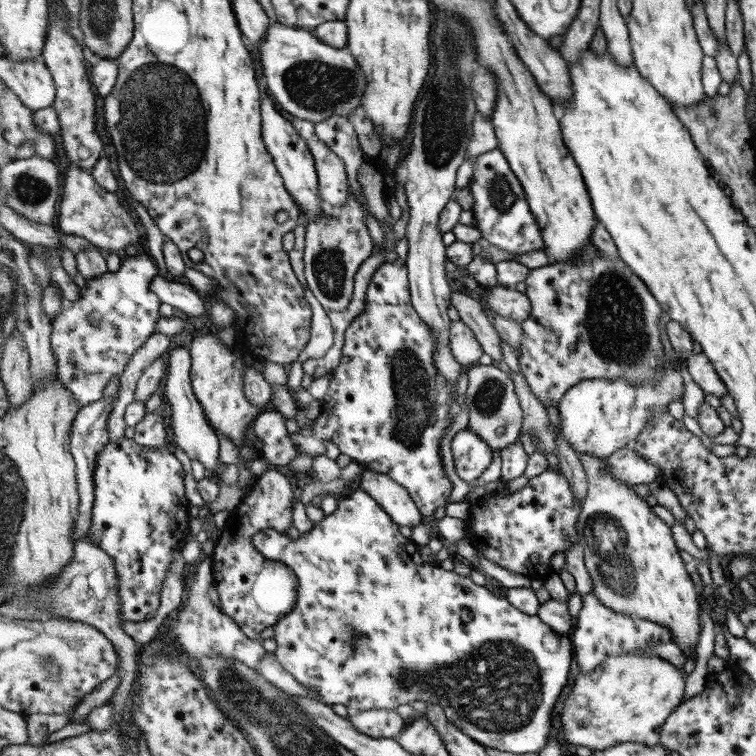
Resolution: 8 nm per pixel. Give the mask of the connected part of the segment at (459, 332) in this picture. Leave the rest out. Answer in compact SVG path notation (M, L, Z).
M460 319L452 322L452 337L449 340L456 359L463 366L479 362L479 358L486 353L473 329Z

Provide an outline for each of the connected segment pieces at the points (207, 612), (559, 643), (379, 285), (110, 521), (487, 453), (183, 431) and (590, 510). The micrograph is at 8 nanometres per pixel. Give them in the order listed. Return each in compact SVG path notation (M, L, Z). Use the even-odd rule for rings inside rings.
M205 557L198 566L198 573L195 579L189 583L187 604L181 608L177 616L177 623L173 628L176 642L188 655L197 658L205 658L212 654L220 654L227 658L236 658L239 662L244 662L247 666L259 669L262 658L269 652L263 648L262 641L249 638L243 630L227 615L222 612L222 608L215 606L209 588L214 583L212 557Z
M354 486L350 495L341 495L337 497L337 501L337 509L321 521L315 522L309 532L301 533L298 540L291 540L285 530L280 528L269 528L258 532L253 537L253 543L264 557L287 564L297 576L297 592L299 592L297 607L288 616L284 616L274 628L277 660L301 685L317 690L323 703L327 702L338 710L349 713L353 710L397 710L403 704L423 700L425 703L432 702L442 706L449 720L459 730L484 747L488 746L488 748L496 748L513 754L541 752L547 746L549 734L553 728L551 712L555 710L555 704L559 702L559 696L563 688L567 686L569 674L571 674L573 652L571 652L571 640L567 638L567 635L553 630L538 615L532 616L521 612L515 605L509 603L506 596L495 596L484 586L477 586L468 576L461 576L452 571L447 572L443 568L425 562L417 546L399 530L400 524L394 521L392 516L385 512L384 508L367 491ZM352 630L362 632L363 636L360 639L354 639Z
M404 235L403 238L398 242L398 246L395 248L398 259L396 261L385 263L371 279L368 293L366 296L365 310L354 318L351 326L346 330L345 337L345 347L343 347L343 354L341 359L341 364L339 368L329 373L329 389L322 398L322 411L321 414L315 419L315 423L311 424L307 428L301 429L300 433L290 434L290 437L294 440L294 445L296 449L300 452L302 456L308 456L312 459L317 455L323 454L327 448L327 440L332 440L340 452L346 454L355 462L359 462L364 465L365 469L375 470L375 472L380 472L383 474L388 474L393 480L399 482L401 486L408 489L408 492L413 497L413 500L417 503L420 508L421 514L425 516L426 519L432 518L435 514L435 510L439 506L445 506L451 492L453 492L453 482L447 478L445 471L443 471L443 456L441 455L441 438L446 432L448 427L448 416L452 411L453 394L450 390L450 384L446 382L446 378L438 370L436 370L436 360L434 360L435 352L435 337L432 328L420 317L420 313L416 311L415 305L412 303L412 289L409 278L407 257L409 256L410 246L409 237Z
M123 437L121 440L110 440L99 453L94 481L96 499L91 541L115 561L115 571L121 582L119 597L123 605L123 619L131 622L151 620L161 607L161 591L169 566L173 564L175 556L181 554L187 542L191 504L185 498L185 470L181 469L181 462L165 445L145 446L134 438Z
M468 427L452 438L451 452L456 474L466 483L481 478L493 460L493 448Z
M176 346L167 353L168 369L163 382L162 394L170 402L173 432L175 442L188 452L191 460L198 460L206 466L207 470L219 468L219 436L217 431L210 426L205 416L203 407L196 399L192 385L192 354L185 346Z
M586 452L579 456L588 474L590 491L582 504L577 530L587 569L595 583L594 595L607 609L669 629L672 640L687 650L686 654L695 654L699 638L698 588L681 560L672 524L657 516L653 507L635 494L633 486L608 472L607 458Z

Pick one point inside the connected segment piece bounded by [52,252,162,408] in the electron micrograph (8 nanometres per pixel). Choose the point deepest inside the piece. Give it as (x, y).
(94, 338)

